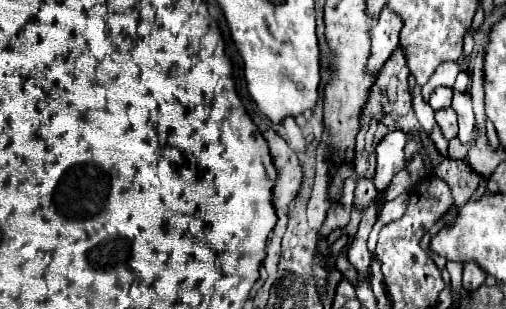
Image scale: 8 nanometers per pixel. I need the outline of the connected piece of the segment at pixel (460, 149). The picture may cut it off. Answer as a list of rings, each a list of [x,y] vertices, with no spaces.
[[[458,138],[450,140],[450,146],[448,146],[448,158],[452,158],[452,160],[466,160],[468,146],[470,146],[470,144],[462,144]]]

